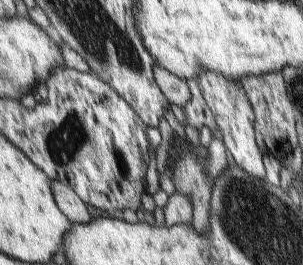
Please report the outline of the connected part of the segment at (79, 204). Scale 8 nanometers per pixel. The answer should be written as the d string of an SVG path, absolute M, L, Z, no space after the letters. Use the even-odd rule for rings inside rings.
M52 181L51 189L59 211L61 211L72 224L86 224L92 220L87 205L79 199L79 196L71 187L60 181Z

